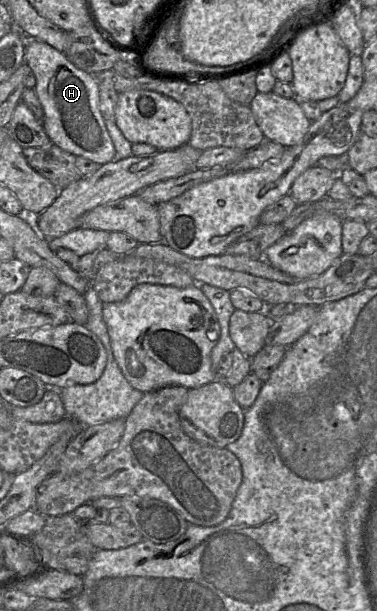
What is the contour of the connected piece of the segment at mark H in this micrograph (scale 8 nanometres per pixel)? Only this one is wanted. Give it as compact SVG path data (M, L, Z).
M26 39L24 61L36 78L34 91L43 108L42 125L50 141L100 166L112 162L116 152L99 109L99 84L95 76L78 69L64 53L39 40Z

